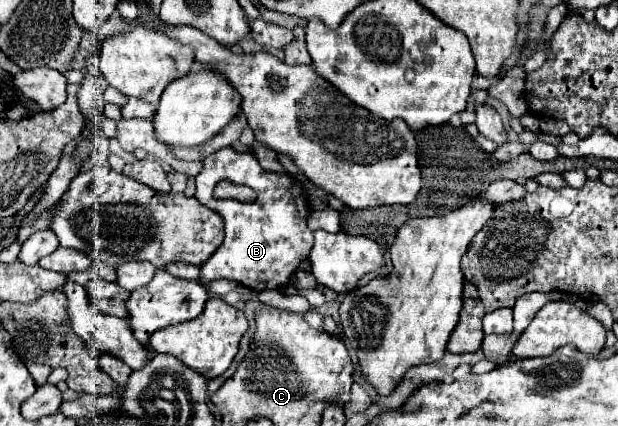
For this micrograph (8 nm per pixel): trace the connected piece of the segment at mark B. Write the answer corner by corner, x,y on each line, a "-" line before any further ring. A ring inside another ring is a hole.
222,148
218,152
214,152
212,156
204,158
202,160
204,168
202,172
196,176
196,198
216,210
218,214
224,216
224,224
226,224
226,236
224,236
224,242
222,246
216,250
216,254
212,254
212,258
208,258
208,262
204,262
200,266
200,284
208,286
210,282
214,280
234,280
246,288
262,288
262,282
268,284
268,282
290,282
294,272
298,270
298,266
308,260
310,256
310,250
312,250
312,244
314,244
314,234
312,230
306,226
306,218
310,214
310,204
308,204
308,196
304,192
304,188
290,176
280,176
280,174
274,174
274,172
266,172
260,162
256,160
256,156
252,154
244,154
244,152
238,152
234,148
-
220,180
232,180
234,184
246,184
250,186
258,196
254,202
238,202
238,200
218,200
214,198
214,188

